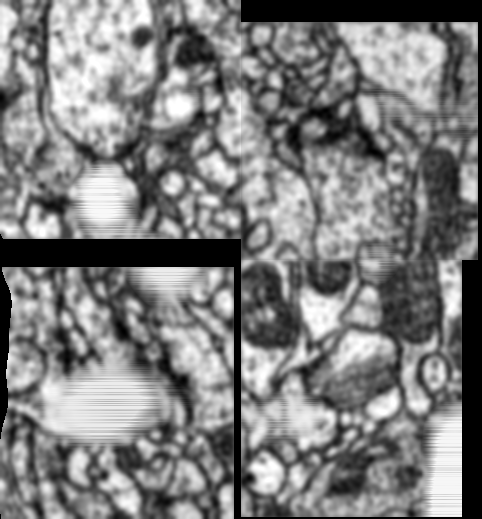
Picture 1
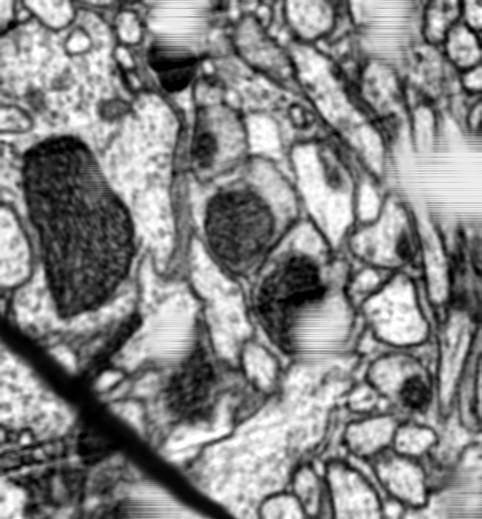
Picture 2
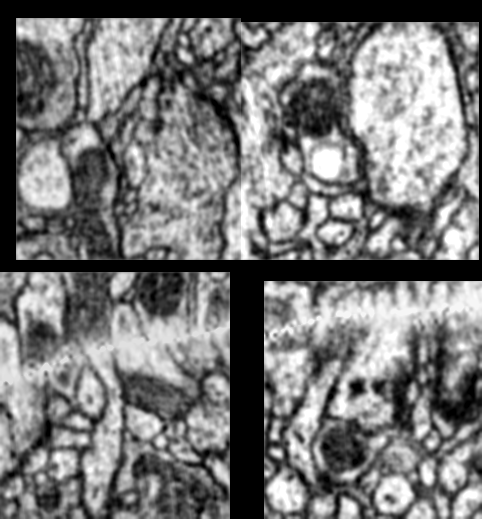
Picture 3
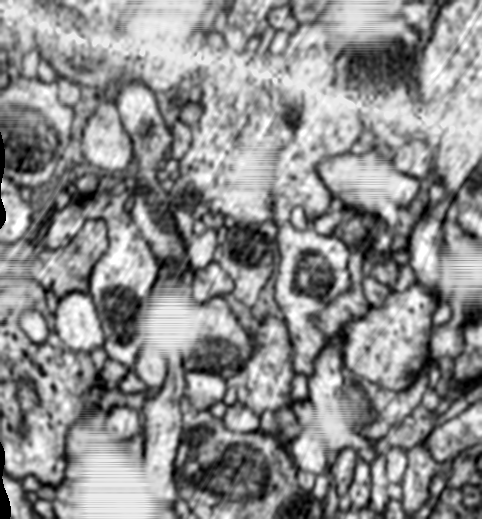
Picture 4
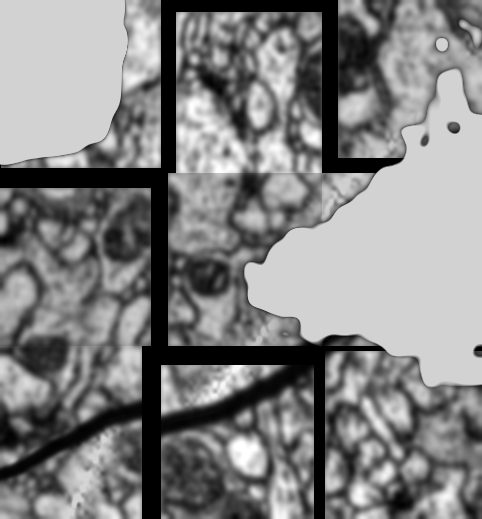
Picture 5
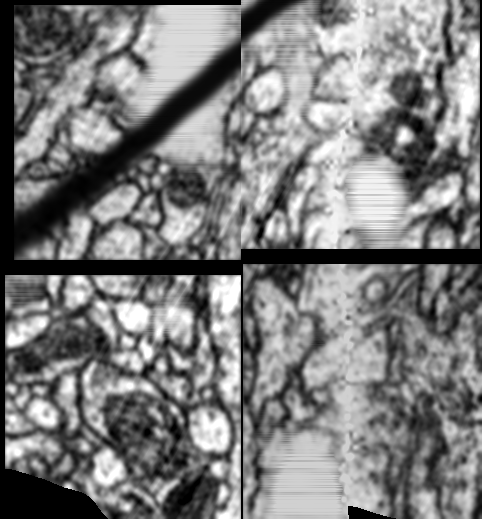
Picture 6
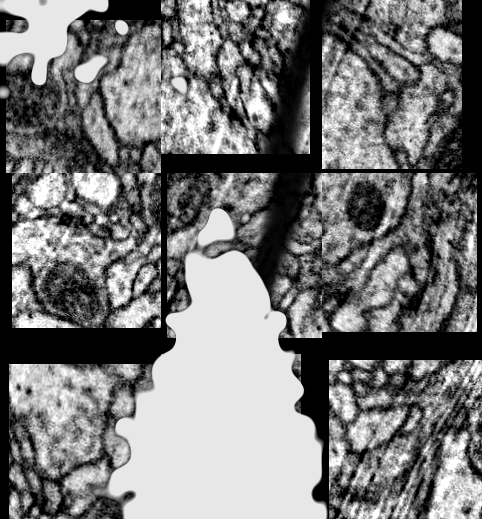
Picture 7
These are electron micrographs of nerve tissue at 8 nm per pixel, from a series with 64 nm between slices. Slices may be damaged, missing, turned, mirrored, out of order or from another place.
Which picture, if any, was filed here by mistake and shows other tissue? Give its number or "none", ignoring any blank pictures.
2

